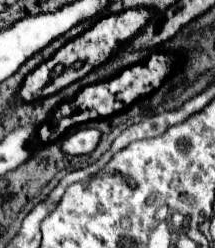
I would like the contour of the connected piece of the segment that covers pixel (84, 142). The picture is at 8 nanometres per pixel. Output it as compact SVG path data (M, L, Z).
M79 129L65 137L61 149L69 155L87 155L91 153L101 139L101 131L97 129Z

